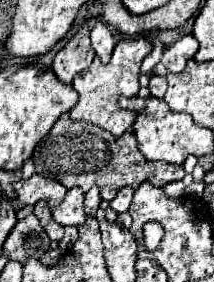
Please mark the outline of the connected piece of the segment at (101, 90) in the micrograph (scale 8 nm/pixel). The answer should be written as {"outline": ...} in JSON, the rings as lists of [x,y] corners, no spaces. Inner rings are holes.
{"outline":[[[131,38],[131,40],[119,40],[111,62],[109,64],[101,64],[101,62],[93,62],[93,66],[89,70],[85,70],[83,74],[77,74],[73,78],[73,88],[79,94],[79,102],[69,110],[69,118],[71,120],[85,120],[91,122],[95,126],[101,126],[103,130],[109,130],[115,136],[121,136],[123,132],[127,132],[137,114],[131,110],[119,108],[117,100],[119,96],[135,96],[139,90],[139,66],[141,60],[151,52],[151,42],[145,38]]]}

